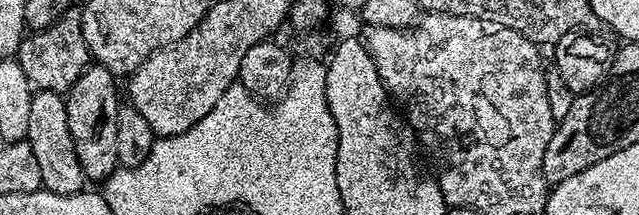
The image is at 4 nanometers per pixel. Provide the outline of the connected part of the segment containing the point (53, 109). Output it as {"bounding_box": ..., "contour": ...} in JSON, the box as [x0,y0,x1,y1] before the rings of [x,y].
{"bounding_box":[25,91,87,195],"contour":[[[55,91],[36,92],[31,101],[31,117],[25,139],[35,149],[39,173],[43,177],[42,188],[60,195],[74,195],[86,186],[87,180],[75,153],[75,141],[71,141],[71,129],[67,129],[67,109],[64,98]]]}

